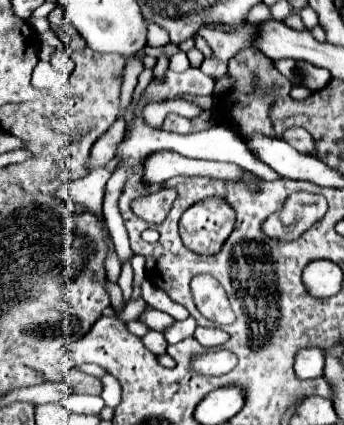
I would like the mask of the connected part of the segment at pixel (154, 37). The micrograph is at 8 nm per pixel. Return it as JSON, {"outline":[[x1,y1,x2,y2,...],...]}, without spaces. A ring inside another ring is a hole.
{"outline":[[148,24,148,46,164,46,168,44,168,34,164,28,156,26,156,24]]}

